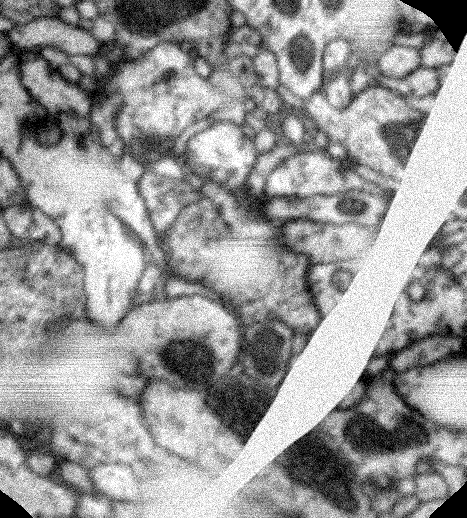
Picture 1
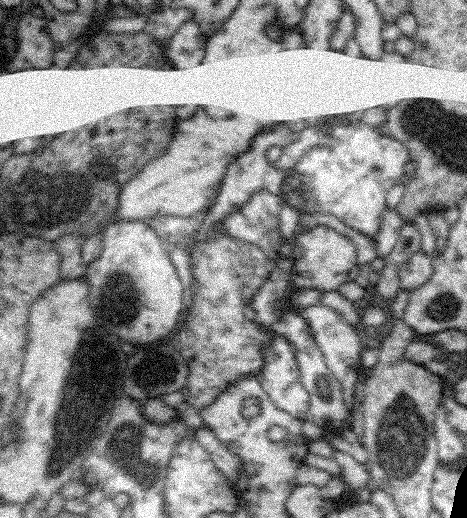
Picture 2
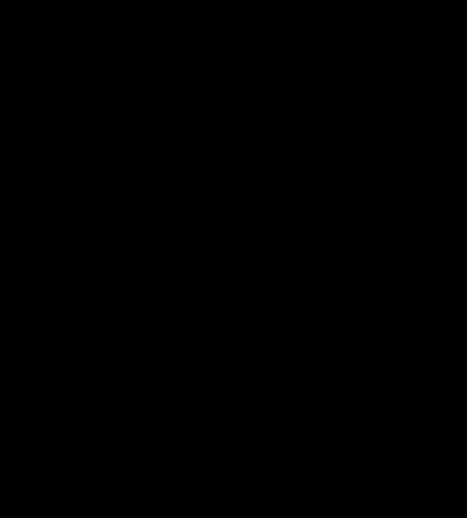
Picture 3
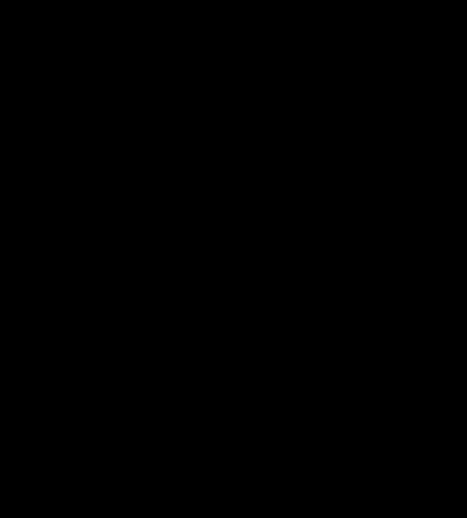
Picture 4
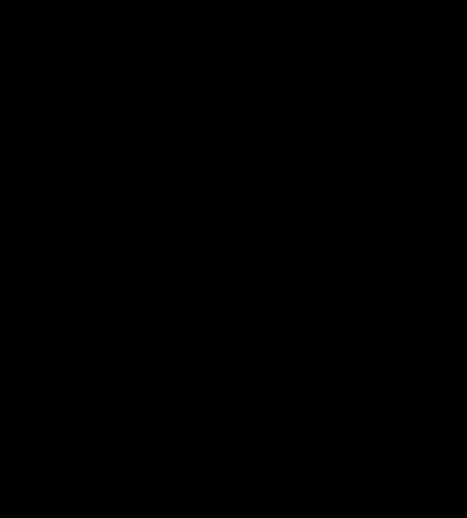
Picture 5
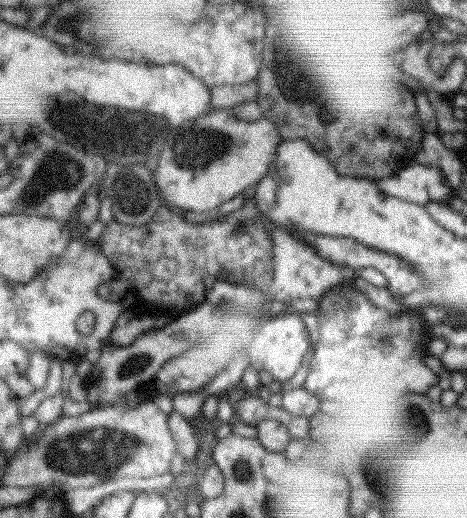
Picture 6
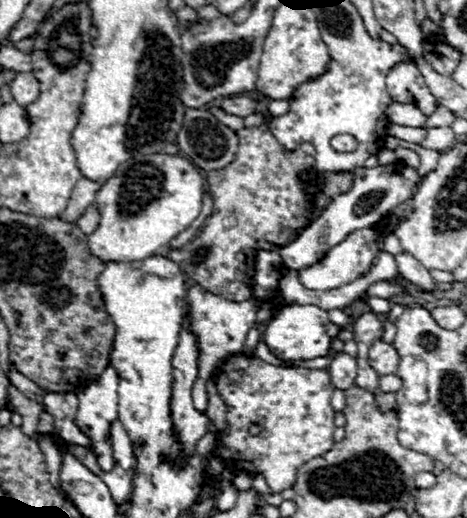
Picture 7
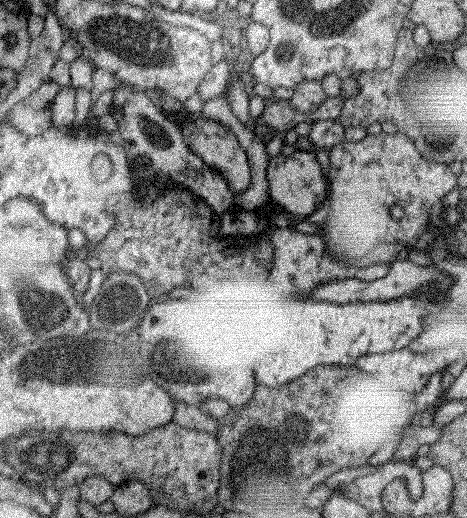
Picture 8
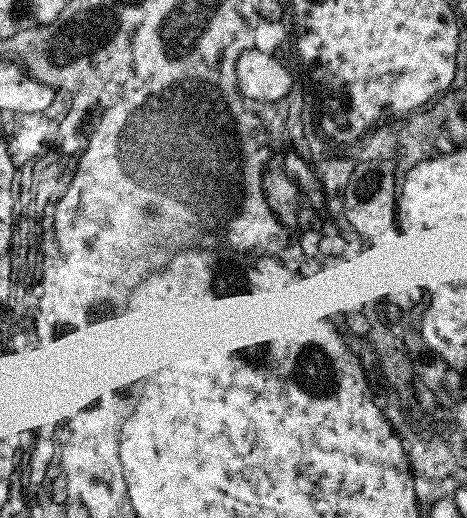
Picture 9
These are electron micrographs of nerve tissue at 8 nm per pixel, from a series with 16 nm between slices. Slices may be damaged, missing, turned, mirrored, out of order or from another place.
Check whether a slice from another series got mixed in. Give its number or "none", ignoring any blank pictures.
9

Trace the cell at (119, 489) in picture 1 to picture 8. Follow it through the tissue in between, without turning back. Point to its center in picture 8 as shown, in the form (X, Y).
(131, 499)

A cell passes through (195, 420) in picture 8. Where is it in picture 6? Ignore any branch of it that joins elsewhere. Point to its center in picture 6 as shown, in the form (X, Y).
(224, 96)

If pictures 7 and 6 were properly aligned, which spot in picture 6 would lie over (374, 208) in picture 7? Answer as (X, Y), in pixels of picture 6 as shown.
(137, 374)

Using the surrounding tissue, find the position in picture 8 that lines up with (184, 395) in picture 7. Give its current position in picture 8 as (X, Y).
(374, 286)

